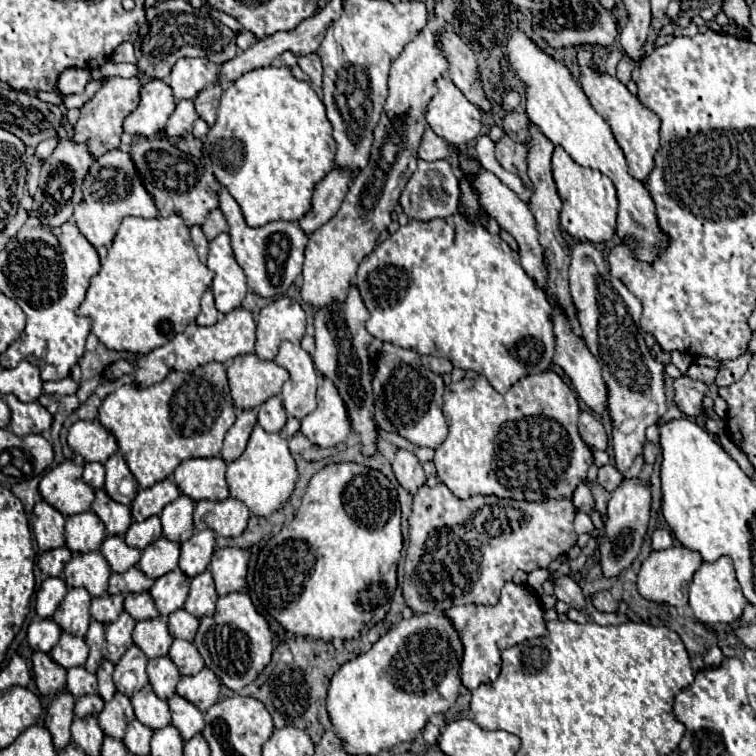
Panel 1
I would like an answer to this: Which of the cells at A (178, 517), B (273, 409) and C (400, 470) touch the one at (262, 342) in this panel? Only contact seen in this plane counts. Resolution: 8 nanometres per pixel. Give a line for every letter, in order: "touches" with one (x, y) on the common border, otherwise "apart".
A: apart
B: apart
C: apart

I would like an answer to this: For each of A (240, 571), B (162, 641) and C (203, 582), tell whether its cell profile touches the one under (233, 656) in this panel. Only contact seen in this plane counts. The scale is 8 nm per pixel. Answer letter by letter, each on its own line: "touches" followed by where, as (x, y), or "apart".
A: touches (233, 591)
B: apart
C: touches (214, 610)

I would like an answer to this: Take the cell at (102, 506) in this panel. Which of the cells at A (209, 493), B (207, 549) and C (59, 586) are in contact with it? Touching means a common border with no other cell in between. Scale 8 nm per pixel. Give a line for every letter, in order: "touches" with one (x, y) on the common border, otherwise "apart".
A: apart
B: apart
C: apart

